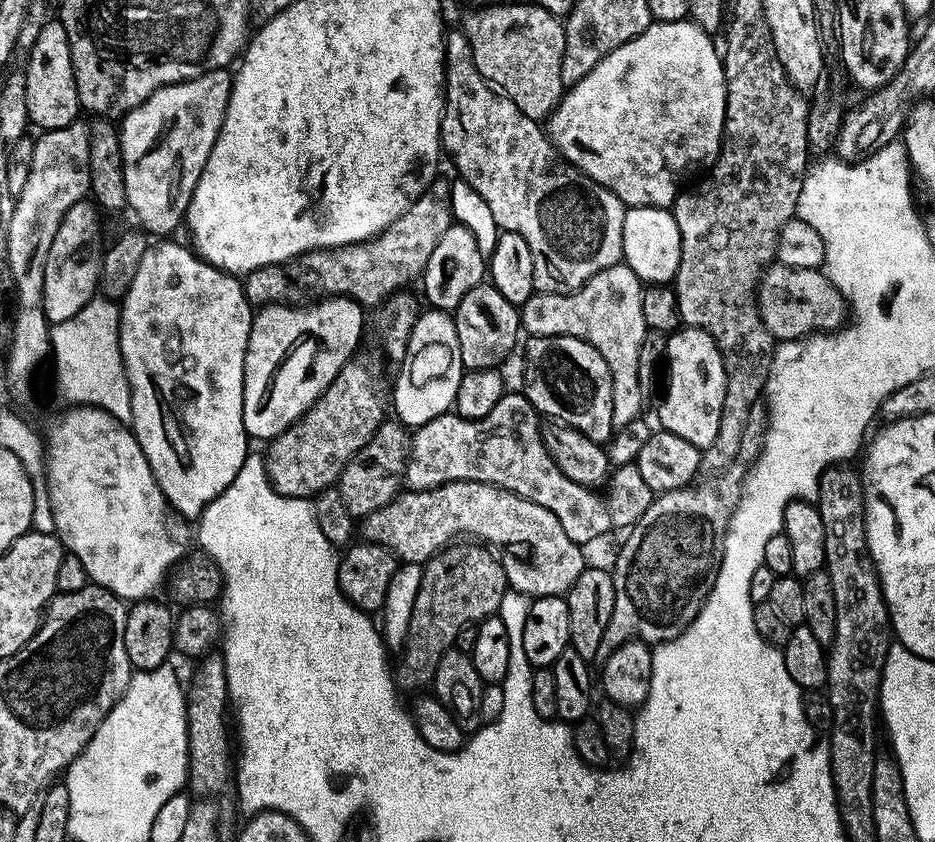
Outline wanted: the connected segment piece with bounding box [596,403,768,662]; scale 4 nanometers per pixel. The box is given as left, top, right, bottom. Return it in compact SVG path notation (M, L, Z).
M759 403L750 410L742 446L738 446L738 454L730 466L704 478L708 480L701 479L695 486L659 493L650 510L632 525L616 556L616 568L611 569L616 591L614 614L610 626L606 626L606 634L602 634L597 661L604 661L627 640L642 640L655 646L678 638L692 625L716 581L730 518L740 504L748 473L764 449L767 432L768 409Z

